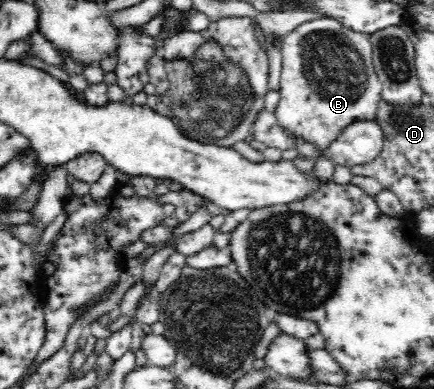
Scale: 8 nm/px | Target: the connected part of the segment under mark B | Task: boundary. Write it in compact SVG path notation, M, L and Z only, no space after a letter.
M321 17L315 18L314 20L307 21L301 23L287 35L285 35L281 40L281 74L279 78L279 92L280 92L280 100L274 110L275 118L277 122L288 132L295 135L296 137L301 137L305 139L305 141L311 143L311 145L315 145L317 147L317 151L319 151L319 156L317 156L317 160L313 167L314 176L316 176L320 181L332 181L332 176L334 172L333 162L329 160L326 156L324 156L324 150L329 148L329 145L341 134L341 131L344 130L345 127L348 127L349 124L353 124L357 121L364 120L376 120L376 116L359 116L361 112L373 112L373 108L371 110L361 110L359 106L361 106L361 98L363 98L363 102L369 102L369 98L373 100L373 96L375 96L375 100L382 101L382 82L378 79L378 74L374 69L374 62L372 61L372 41L369 38L367 33L355 32L337 22L337 20L333 20L329 17Z

